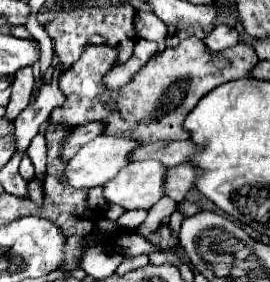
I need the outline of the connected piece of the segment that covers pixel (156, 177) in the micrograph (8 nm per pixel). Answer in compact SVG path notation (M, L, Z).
M136 161L106 181L102 195L108 203L124 209L150 209L164 197L164 177L166 167L158 161Z

